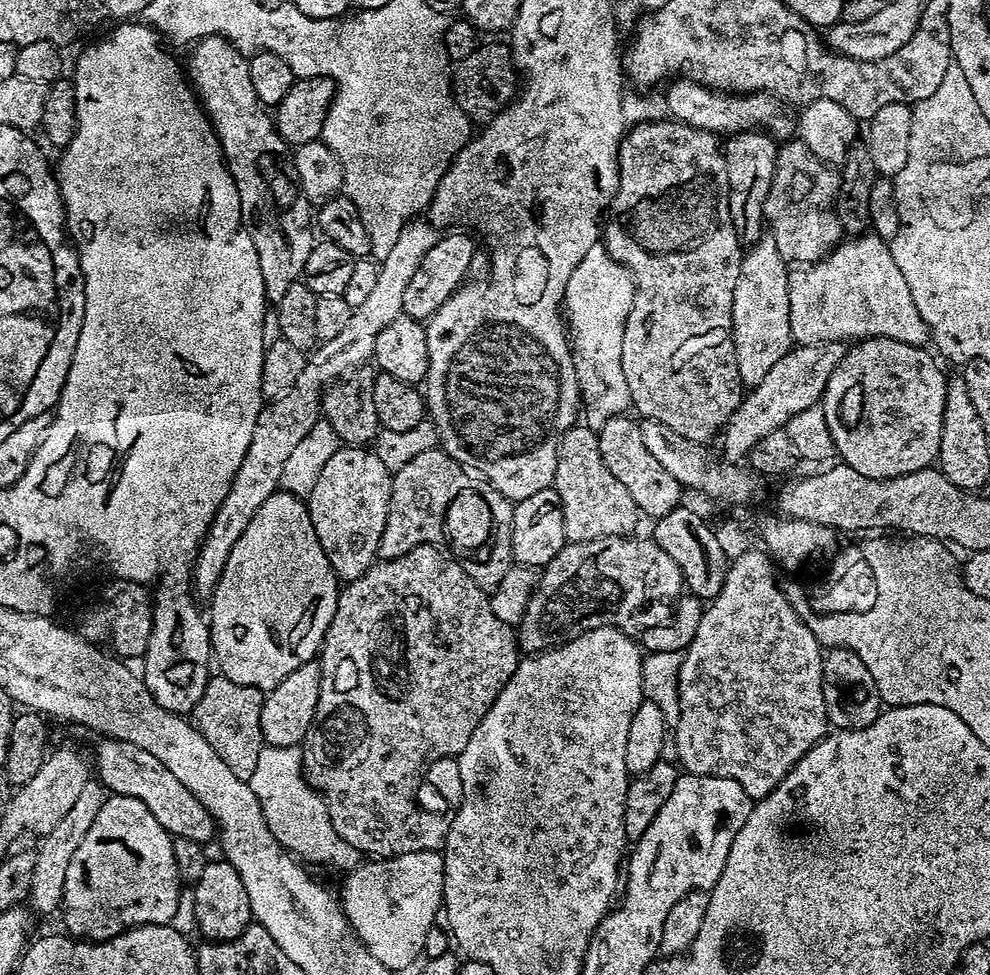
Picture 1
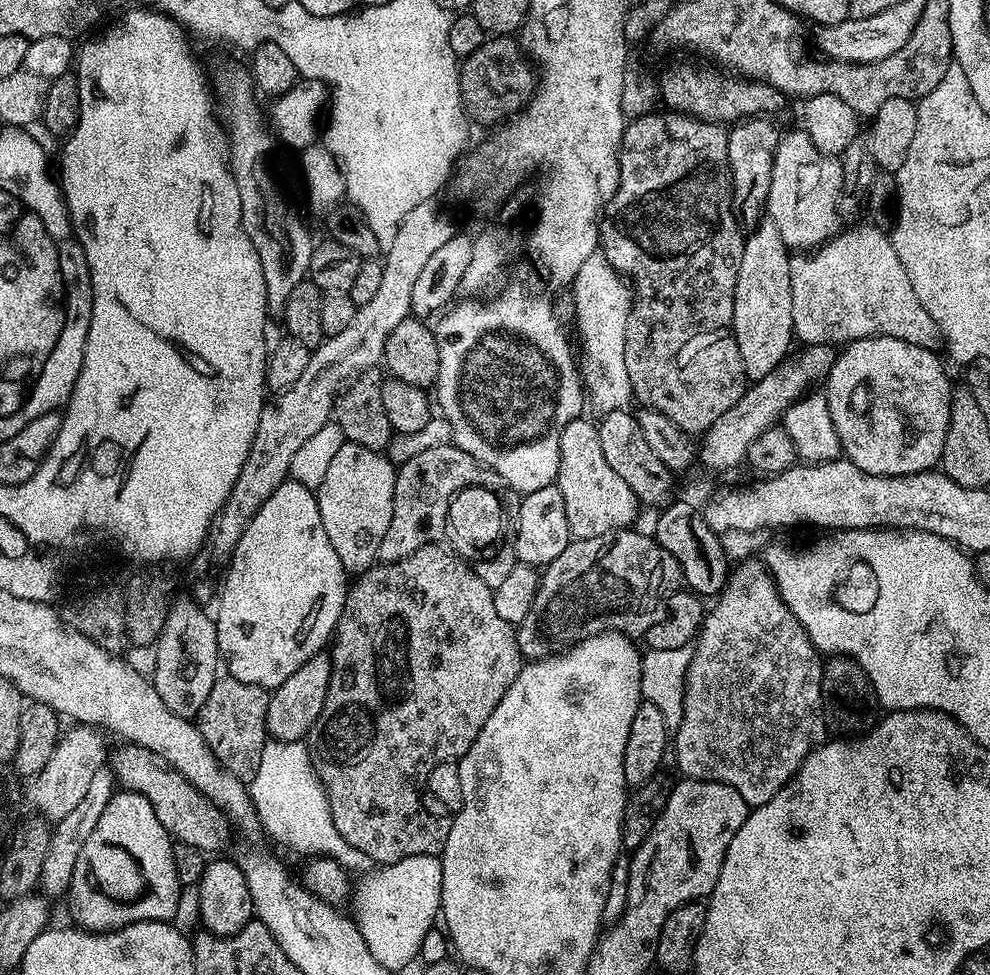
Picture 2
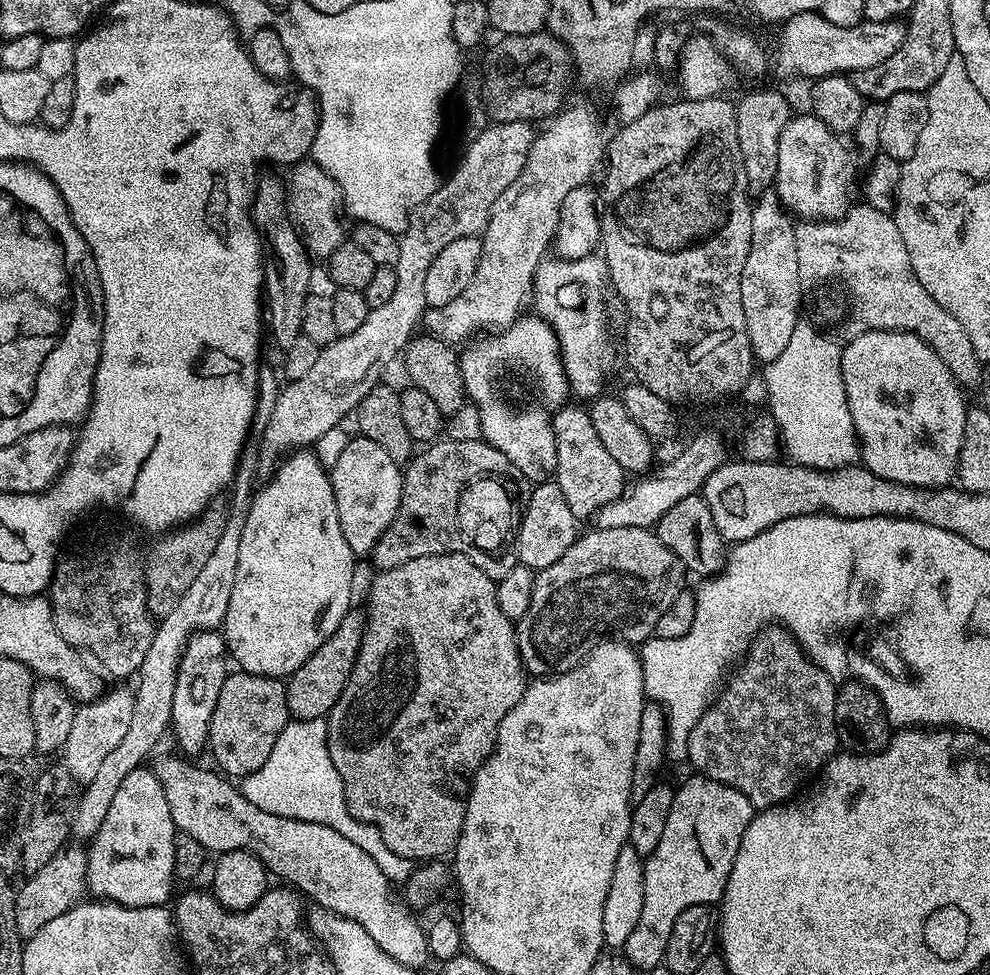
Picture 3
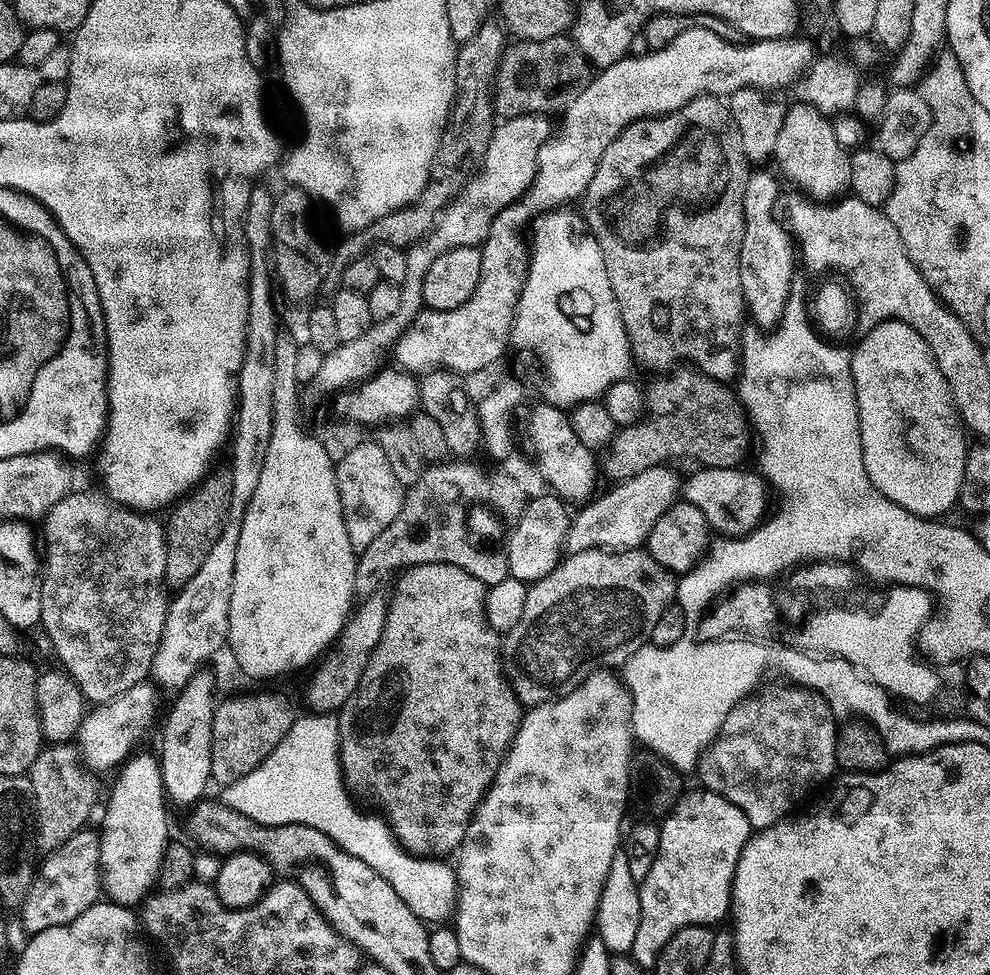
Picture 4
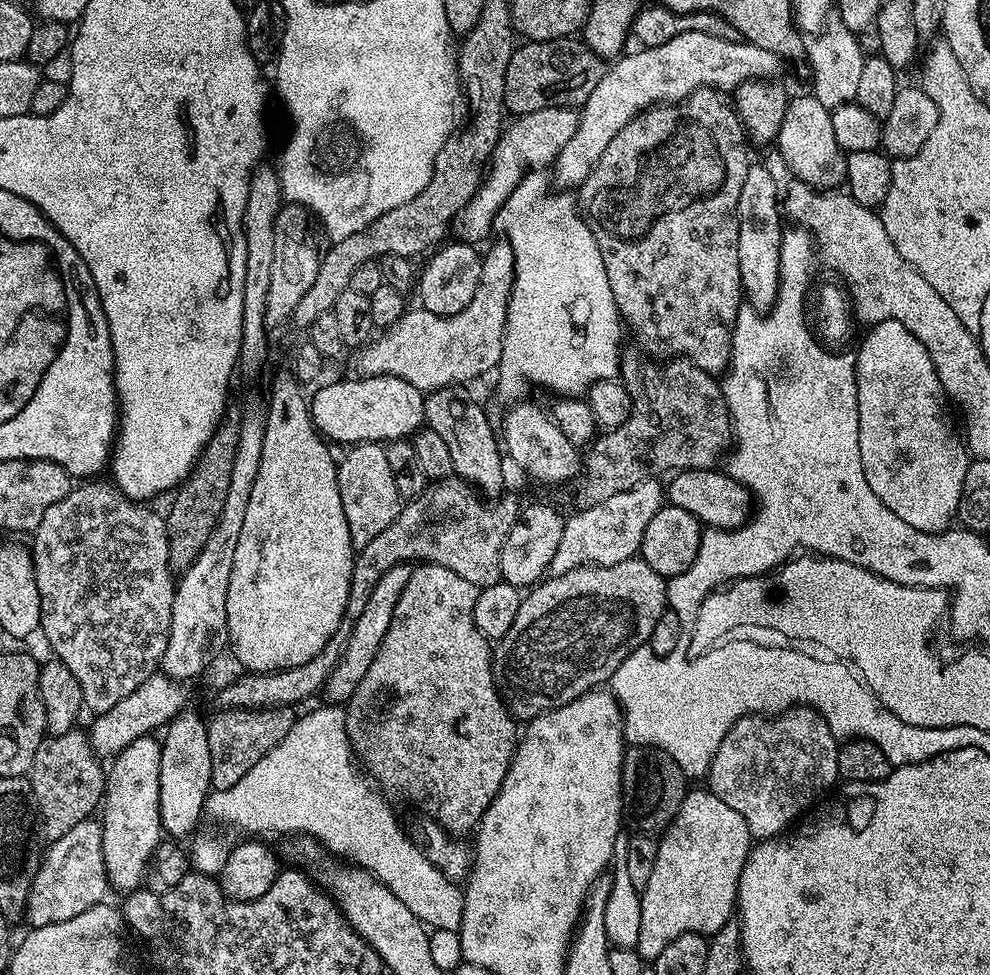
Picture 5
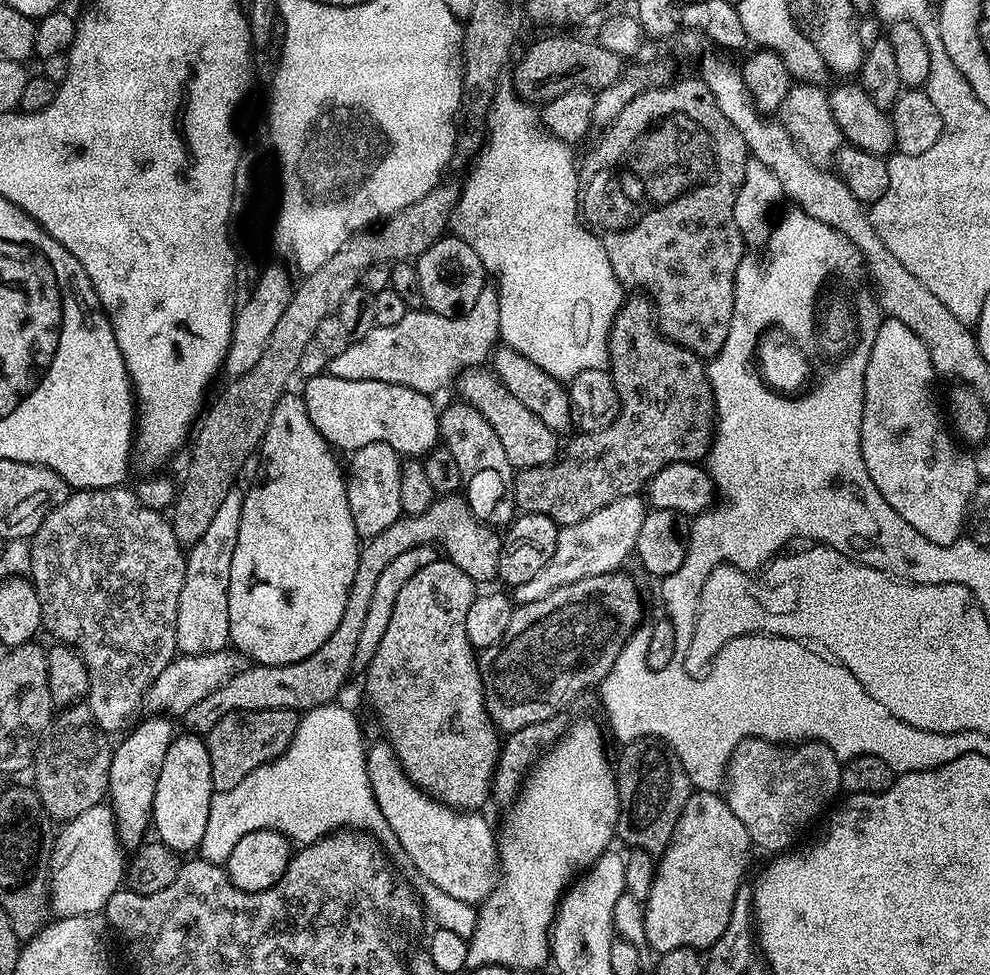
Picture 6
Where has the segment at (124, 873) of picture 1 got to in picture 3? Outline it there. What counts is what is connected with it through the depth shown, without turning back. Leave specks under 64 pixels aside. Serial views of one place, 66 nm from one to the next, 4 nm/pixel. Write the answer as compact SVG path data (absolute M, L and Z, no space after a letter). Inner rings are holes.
M145 767L135 768L122 782L110 810L106 810L106 818L98 834L92 837L87 845L88 879L87 891L92 892L97 901L121 904L126 908L159 908L167 905L168 895L172 892L174 885L174 846L178 829L172 821L170 806L166 802L166 794L157 783L155 775L145 771Z

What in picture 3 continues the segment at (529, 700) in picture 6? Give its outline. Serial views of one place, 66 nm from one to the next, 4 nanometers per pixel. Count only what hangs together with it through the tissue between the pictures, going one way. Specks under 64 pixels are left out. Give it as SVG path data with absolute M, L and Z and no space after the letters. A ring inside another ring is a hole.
M601 528L591 531L586 536L581 535L576 539L570 546L570 550L566 550L566 554L562 554L562 558L558 558L558 562L554 562L554 566L539 569L535 573L532 582L532 593L530 594L530 610L526 610L526 614L515 625L516 649L520 652L520 663L524 665L525 673L531 674L533 677L547 678L562 672L568 672L587 657L590 646L595 645L597 642L613 640L623 642L629 646L643 645L644 641L655 633L658 618L662 618L662 614L666 614L666 609L669 608L670 602L674 602L674 598L678 598L678 594L685 587L684 576L686 577L686 569L684 565L660 541L660 537L656 535L655 531L646 528Z

